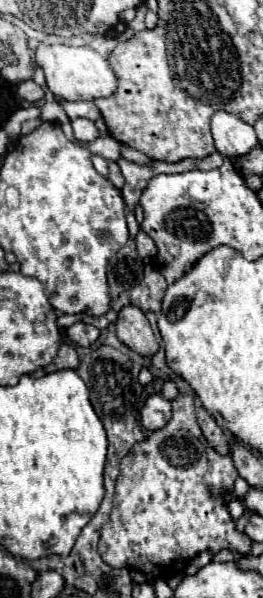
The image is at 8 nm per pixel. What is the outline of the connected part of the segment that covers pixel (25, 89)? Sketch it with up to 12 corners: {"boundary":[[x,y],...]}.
{"boundary":[[31,79],[17,85],[21,99],[35,103],[45,97]]}

